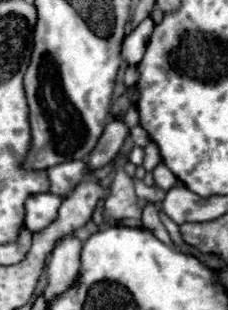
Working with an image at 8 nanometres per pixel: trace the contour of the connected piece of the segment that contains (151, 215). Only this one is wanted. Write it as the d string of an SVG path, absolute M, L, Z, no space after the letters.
M146 203L144 205L144 213L142 213L142 227L152 231L162 243L170 245L170 237L168 237L168 231L164 229L164 225L160 223L160 217L158 217L158 205L156 203Z

